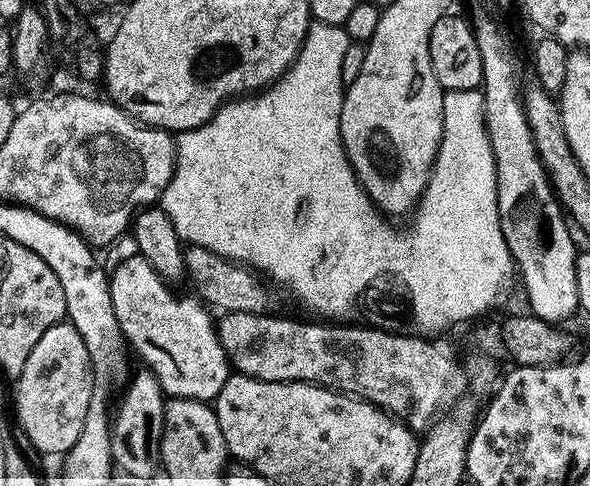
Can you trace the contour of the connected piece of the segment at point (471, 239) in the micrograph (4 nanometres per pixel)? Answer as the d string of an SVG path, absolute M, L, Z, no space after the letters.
M316 22L310 23L309 33L305 36L305 41L303 46L299 50L299 54L295 58L295 62L292 66L285 71L283 75L273 84L269 85L268 88L262 88L260 92L256 94L245 94L240 98L234 98L229 101L228 104L224 104L220 110L218 110L214 116L207 121L203 126L198 128L192 128L186 132L176 133L175 143L177 146L177 161L173 167L173 177L171 182L167 182L164 194L161 195L159 201L159 207L167 214L167 218L171 218L171 226L175 226L175 230L181 235L182 241L186 245L198 244L203 246L207 250L215 250L215 254L220 256L226 256L228 260L236 260L237 263L246 265L258 273L264 274L270 281L276 282L282 289L290 288L295 295L301 299L301 304L309 312L314 312L314 317L324 318L329 322L341 322L345 315L353 308L353 303L356 302L357 298L362 295L362 285L366 285L366 281L371 281L372 276L379 274L382 278L389 278L389 276L398 276L402 281L400 282L404 288L411 290L413 292L413 301L411 315L413 315L413 324L418 333L429 334L425 332L445 332L448 328L453 328L456 324L461 324L464 320L473 320L476 316L481 316L484 312L489 312L509 291L512 290L513 284L515 288L515 265L511 254L507 250L507 242L503 238L503 230L499 230L499 212L497 211L497 171L495 170L495 158L493 157L493 151L491 150L491 142L487 138L487 130L485 129L485 98L484 95L478 89L472 88L471 90L455 90L454 92L446 92L443 98L443 138L441 139L441 145L437 151L437 157L433 163L433 172L429 176L429 181L427 186L423 190L421 195L421 200L417 203L415 211L412 213L410 222L406 228L396 228L394 221L390 217L386 216L381 209L375 207L373 204L373 199L365 192L364 188L361 187L361 183L357 181L357 175L353 172L353 167L349 165L349 159L345 153L345 147L341 141L341 101L343 99L343 85L341 82L341 71L343 70L343 54L347 54L347 50L350 46L350 39L348 34L346 34L344 27L340 24L318 24Z

